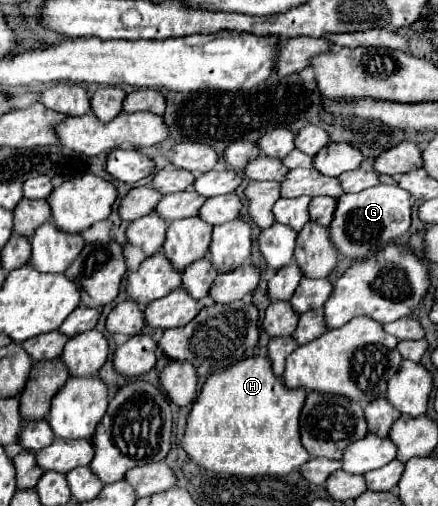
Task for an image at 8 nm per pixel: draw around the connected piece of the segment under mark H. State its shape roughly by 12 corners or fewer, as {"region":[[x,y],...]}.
{"region":[[269,357],[207,379],[181,441],[235,477],[289,475],[309,459],[307,391]]}

